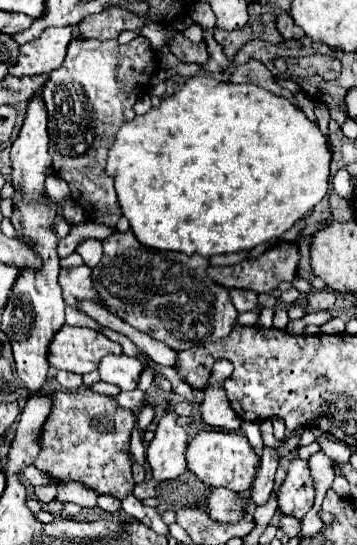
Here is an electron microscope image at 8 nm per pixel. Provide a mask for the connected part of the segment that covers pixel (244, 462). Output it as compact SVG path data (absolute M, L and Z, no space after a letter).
M221 430L197 432L187 444L185 458L187 458L187 470L195 474L203 484L213 488L229 488L233 492L247 492L257 472L257 456L249 440L239 432L221 432Z

